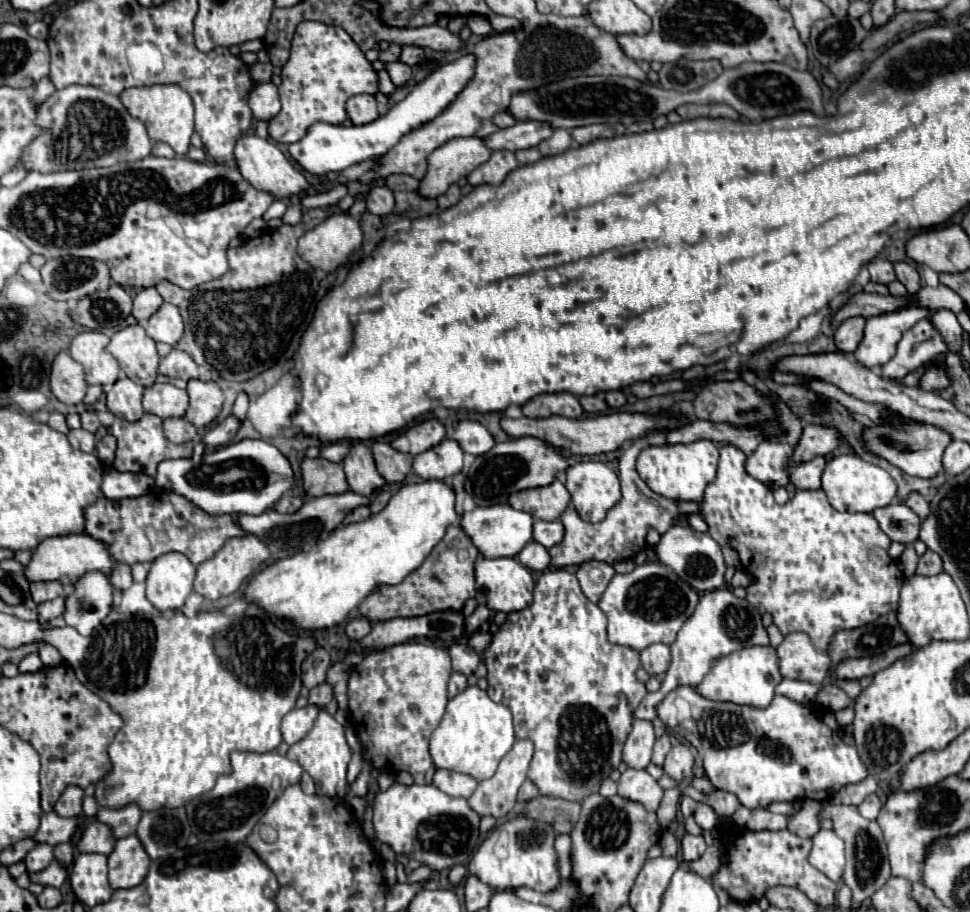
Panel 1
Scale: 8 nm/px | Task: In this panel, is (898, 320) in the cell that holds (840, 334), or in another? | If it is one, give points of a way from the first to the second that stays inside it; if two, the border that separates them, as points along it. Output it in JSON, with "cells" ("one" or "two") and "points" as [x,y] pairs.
{"cells":"two","points":[[853,355],[854,352],[857,350],[857,347],[859,347],[859,343],[861,343],[861,341],[863,340],[864,328],[866,327],[866,320]]}

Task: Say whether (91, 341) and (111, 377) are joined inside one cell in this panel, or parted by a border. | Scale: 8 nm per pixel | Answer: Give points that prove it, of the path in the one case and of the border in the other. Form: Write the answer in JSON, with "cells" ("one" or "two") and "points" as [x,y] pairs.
{"cells":"one","points":[[100,373]]}

